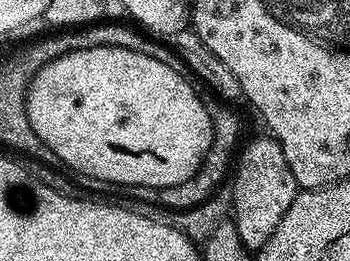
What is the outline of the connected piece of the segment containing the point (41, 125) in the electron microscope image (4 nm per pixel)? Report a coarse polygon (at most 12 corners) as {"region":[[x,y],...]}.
{"region":[[121,45],[28,84],[57,162],[92,181],[186,183],[212,146],[205,98]]}

